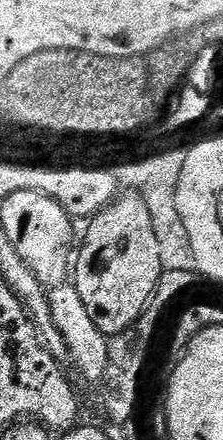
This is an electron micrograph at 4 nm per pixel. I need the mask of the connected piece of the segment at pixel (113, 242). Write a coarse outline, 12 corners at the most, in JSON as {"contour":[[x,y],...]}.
{"contour":[[141,193],[90,221],[72,278],[96,328],[126,332],[161,278]]}

